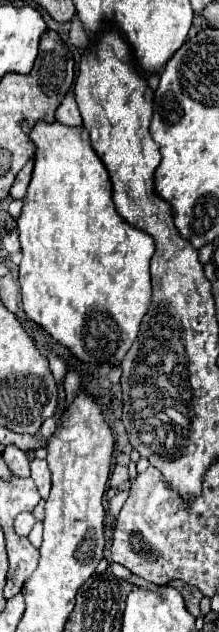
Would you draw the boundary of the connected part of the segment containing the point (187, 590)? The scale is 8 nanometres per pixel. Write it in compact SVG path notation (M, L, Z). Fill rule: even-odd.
M172 580L168 586L176 588L176 590L184 596L184 602L186 602L186 608L188 608L190 614L200 616L198 604L200 604L200 600L202 600L202 592L198 592L198 588L192 588L192 586L188 586L188 584L182 584L180 580Z

